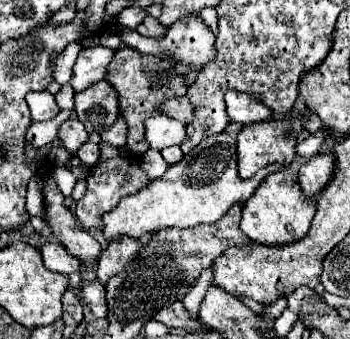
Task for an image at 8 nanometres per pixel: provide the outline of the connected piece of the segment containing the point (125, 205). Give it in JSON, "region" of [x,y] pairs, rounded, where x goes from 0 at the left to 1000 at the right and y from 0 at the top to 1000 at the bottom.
{"region":[[[609,395],[603,407],[580,413],[546,454],[506,484],[483,490],[466,525],[431,531],[420,555],[391,572],[374,572],[340,596],[340,608],[294,637],[294,690],[306,708],[334,696],[380,696],[403,702],[437,678],[511,667],[511,673],[551,673],[569,661],[620,655],[666,602],[689,602],[717,584],[734,549],[751,537],[763,513],[814,501],[809,484],[769,484],[740,501],[723,525],[689,531],[677,507],[677,431],[660,401]]]}

